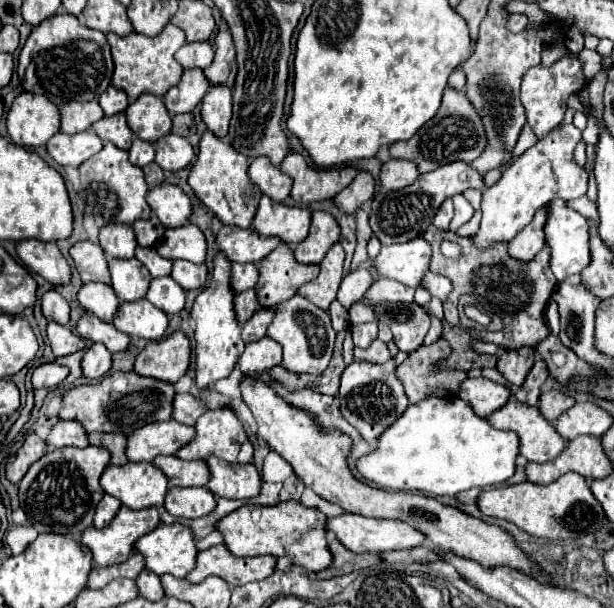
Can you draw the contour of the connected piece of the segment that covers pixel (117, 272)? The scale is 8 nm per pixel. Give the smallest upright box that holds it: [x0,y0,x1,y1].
[109,259,151,301]

